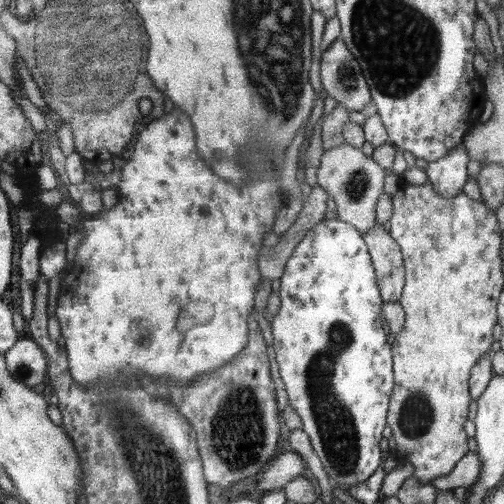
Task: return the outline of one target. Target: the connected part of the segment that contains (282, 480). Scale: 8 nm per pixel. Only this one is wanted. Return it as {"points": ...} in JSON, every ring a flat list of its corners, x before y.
{"points":[[294,451,280,453,269,462,269,470,263,472,258,483,259,490,266,492,282,489,293,478,304,475,306,470,306,463,300,454]]}

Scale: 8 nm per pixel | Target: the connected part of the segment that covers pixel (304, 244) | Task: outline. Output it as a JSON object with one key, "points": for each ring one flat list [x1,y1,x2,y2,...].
{"points":[[337,218,329,220,321,219,314,224,298,241,289,257,285,261,282,275,278,278,280,285,278,295,280,305,275,316,269,321,271,326,272,347,275,351,275,361,279,370,279,377,285,386,287,394,287,403,301,421,300,429,309,437,313,452,319,457,321,468,327,472,327,478,332,484,339,485,342,488,355,486,363,480,367,480,381,464,379,459,383,454,383,438,381,430,386,424,385,416,388,401,393,387,392,360,387,344,387,336,381,329,381,305,382,300,379,296,377,285,375,284,374,270,368,255,364,240,360,232,353,228,349,223,343,222]]}

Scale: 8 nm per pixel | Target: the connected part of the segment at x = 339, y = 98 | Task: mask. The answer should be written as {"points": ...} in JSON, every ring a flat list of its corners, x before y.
{"points":[[337,37,320,54,319,76,322,91,336,100,348,112,361,112,371,105,367,83,360,66,347,50,341,37]]}

